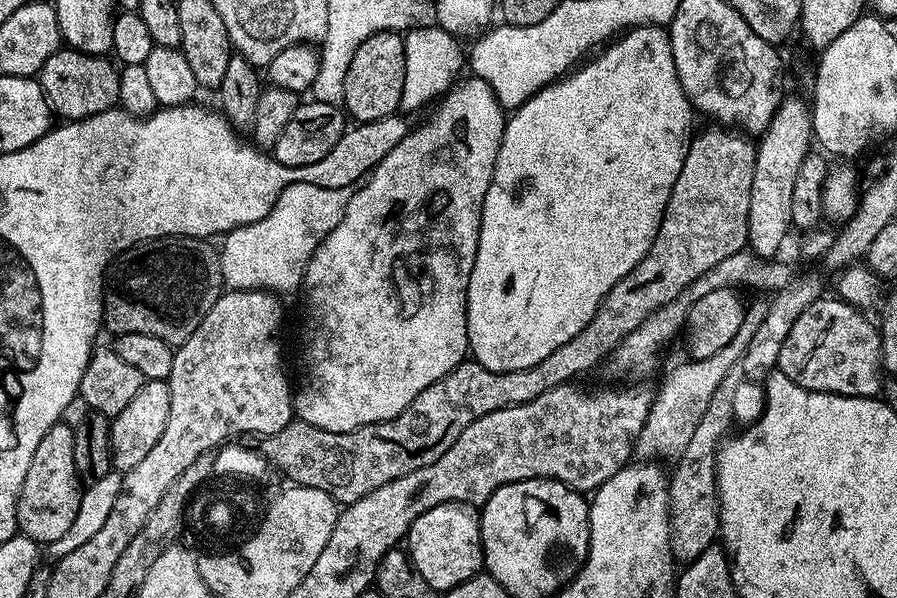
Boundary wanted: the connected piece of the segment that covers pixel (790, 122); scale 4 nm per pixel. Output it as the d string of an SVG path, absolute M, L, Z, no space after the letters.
M792 95L785 97L771 119L770 126L761 133L757 145L747 230L749 249L760 259L775 259L791 231L791 195L794 194L795 179L798 178L802 162L811 153L813 144L812 116L807 101Z

